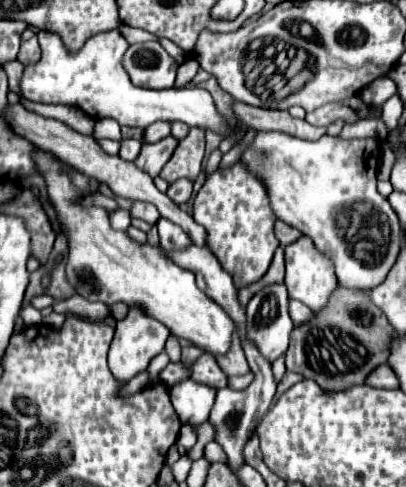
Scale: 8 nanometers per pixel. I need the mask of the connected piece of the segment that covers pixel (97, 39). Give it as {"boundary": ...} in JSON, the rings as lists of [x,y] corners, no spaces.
{"boundary":[[[118,29],[92,35],[78,51],[66,49],[62,37],[52,31],[38,31],[38,41],[42,57],[40,61],[26,65],[20,79],[20,93],[28,101],[78,107],[90,117],[112,117],[126,127],[146,129],[156,121],[182,121],[190,127],[194,125],[202,129],[212,129],[222,135],[230,135],[224,117],[216,111],[212,95],[204,87],[172,87],[164,91],[150,91],[132,85],[130,77],[120,65],[122,55],[130,45]]]}

